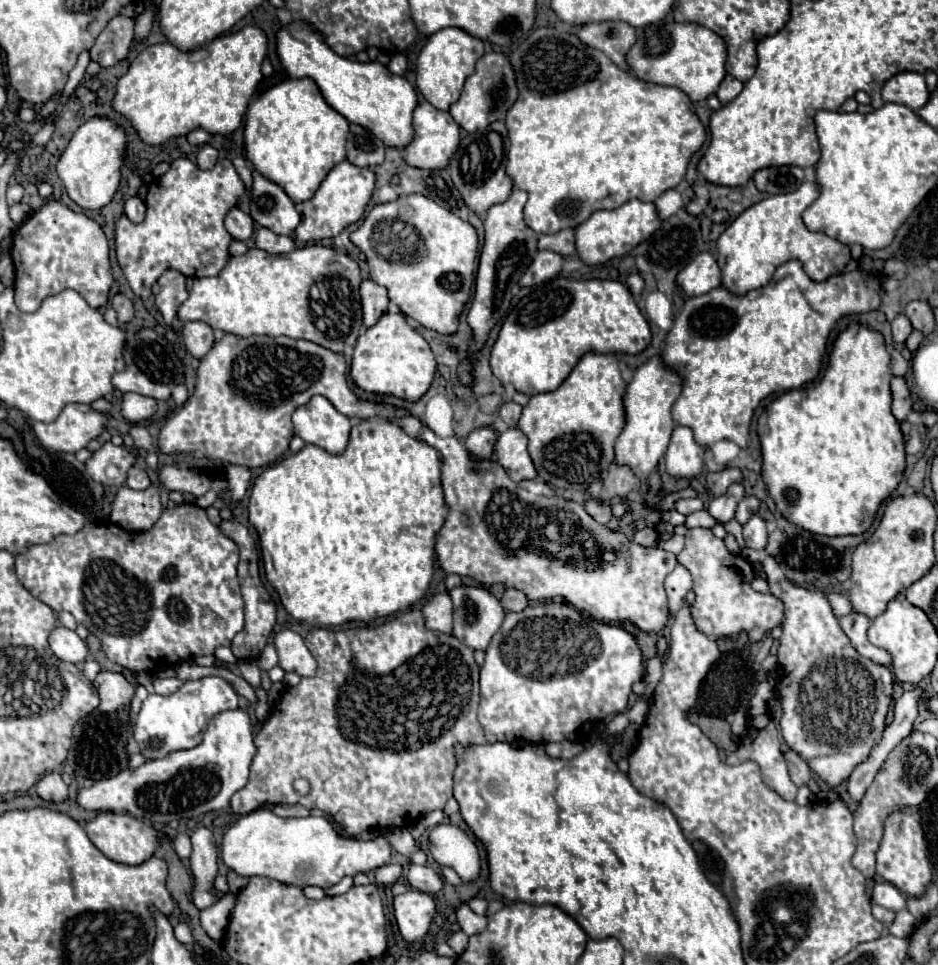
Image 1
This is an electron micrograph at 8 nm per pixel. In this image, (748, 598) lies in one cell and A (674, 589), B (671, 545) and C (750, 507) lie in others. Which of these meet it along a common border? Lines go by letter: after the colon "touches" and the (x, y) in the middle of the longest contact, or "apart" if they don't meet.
A: touches (689, 573)
B: touches (683, 546)
C: apart

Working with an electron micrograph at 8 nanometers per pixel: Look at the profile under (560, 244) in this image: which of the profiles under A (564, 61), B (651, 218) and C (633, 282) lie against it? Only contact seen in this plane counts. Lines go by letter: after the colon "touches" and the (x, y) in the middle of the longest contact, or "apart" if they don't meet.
A: touches (556, 232)
B: touches (575, 241)
C: apart

